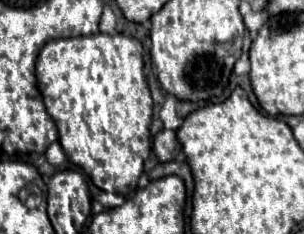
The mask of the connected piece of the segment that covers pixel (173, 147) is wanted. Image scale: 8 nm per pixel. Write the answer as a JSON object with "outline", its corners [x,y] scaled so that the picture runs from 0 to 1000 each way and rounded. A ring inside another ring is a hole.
{"outline":[[[533,551],[513,585],[507,585],[507,654],[520,662],[526,688],[566,688],[586,671],[599,620],[579,585],[579,560],[566,551]]]}

